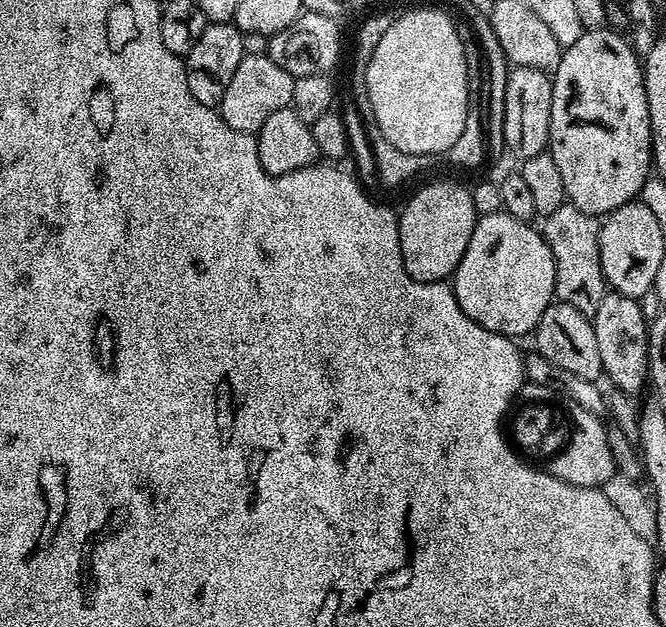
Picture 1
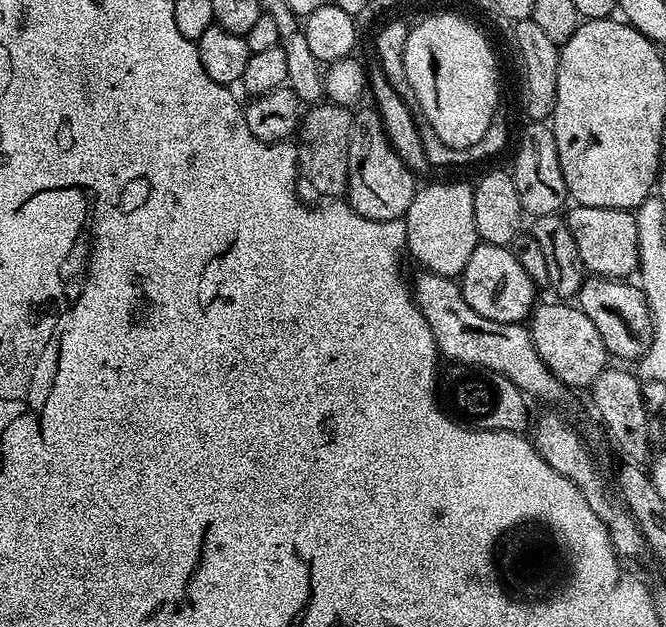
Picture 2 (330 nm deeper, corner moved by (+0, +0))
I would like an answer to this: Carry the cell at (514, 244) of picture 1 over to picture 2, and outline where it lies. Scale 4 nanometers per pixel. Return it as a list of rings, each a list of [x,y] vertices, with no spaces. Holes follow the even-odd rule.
[[[477,243],[474,254],[470,254],[470,262],[466,262],[458,283],[460,292],[471,309],[491,322],[519,324],[527,321],[537,303],[537,285],[532,283],[530,274],[522,270],[518,258],[514,258],[511,247],[503,244]]]

